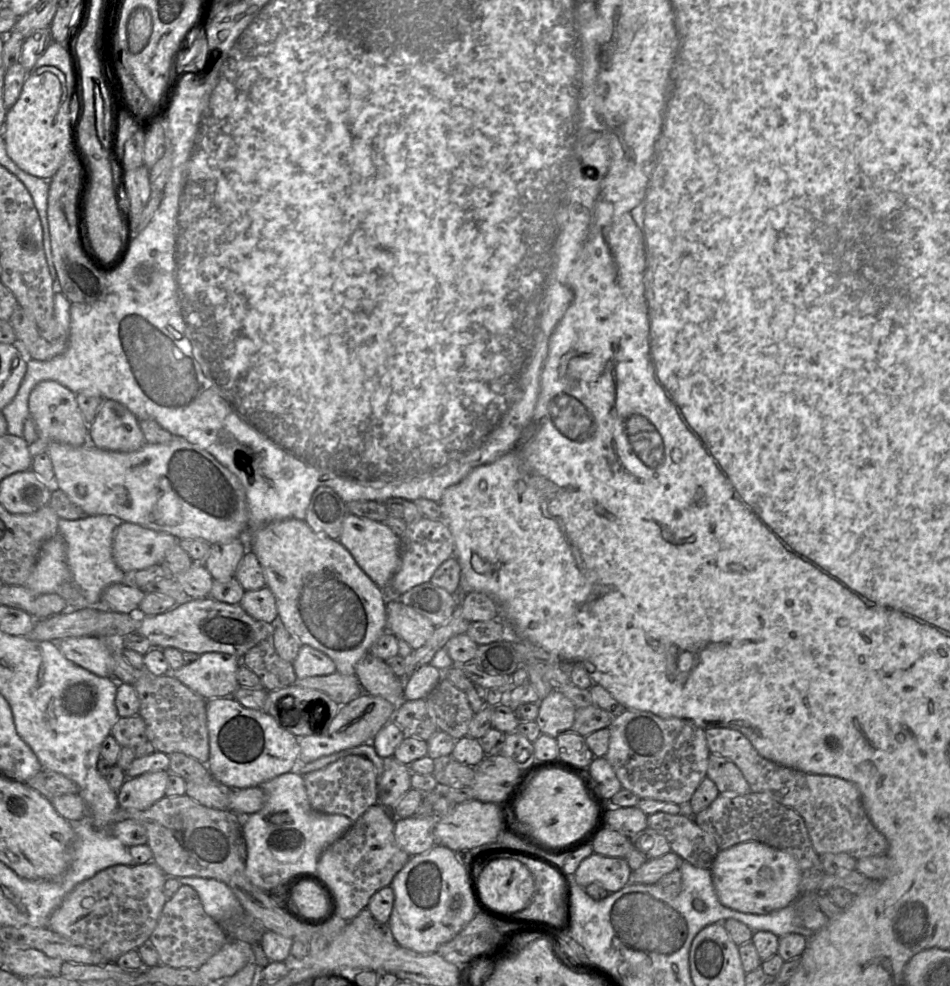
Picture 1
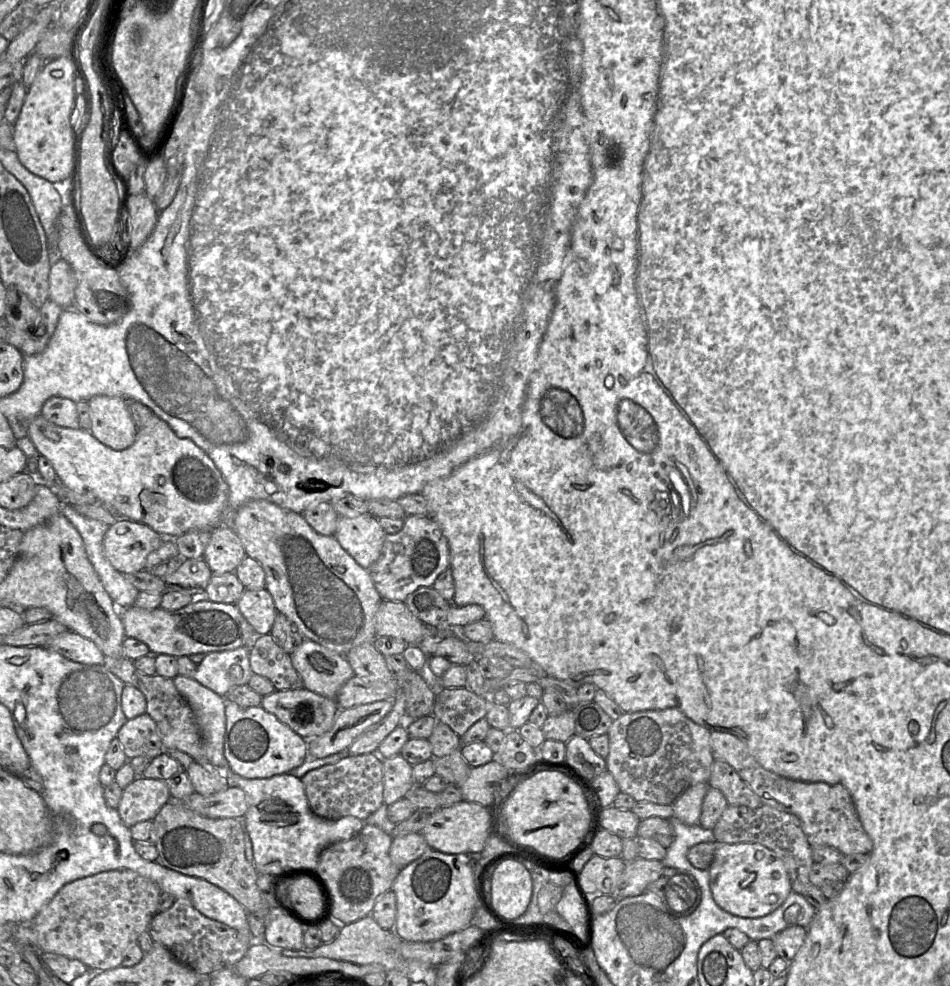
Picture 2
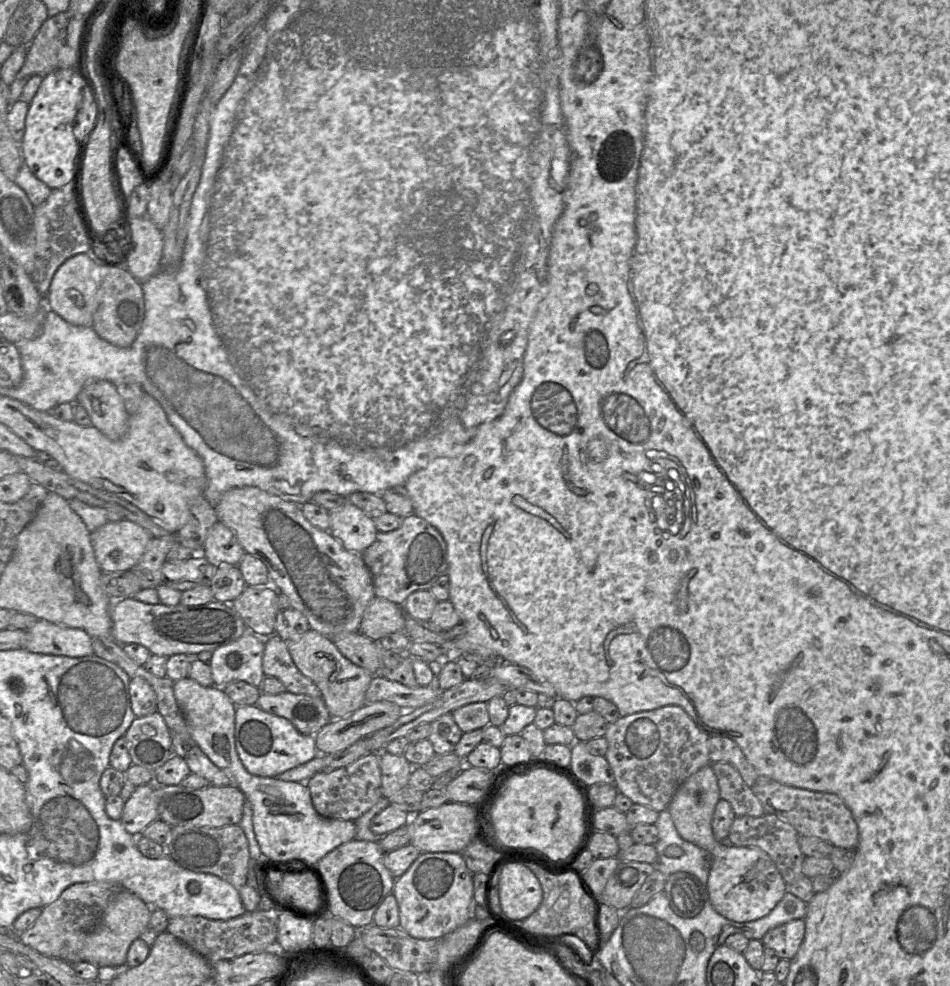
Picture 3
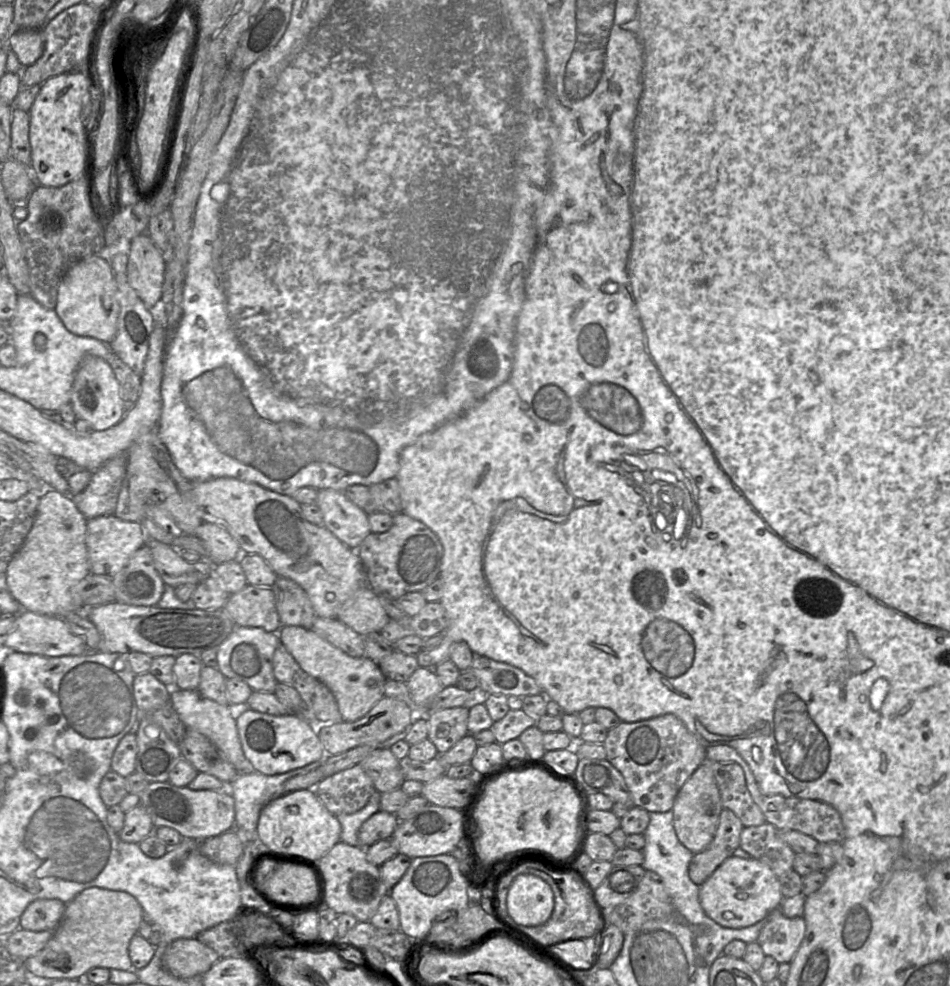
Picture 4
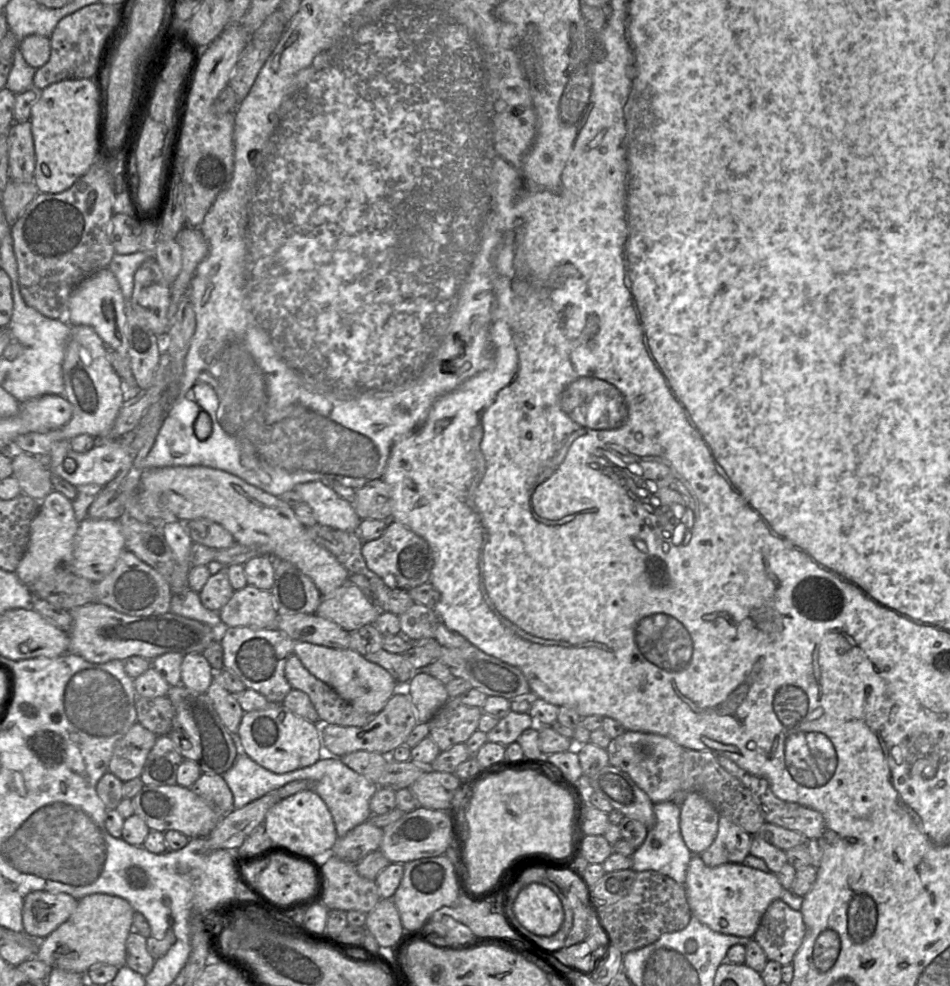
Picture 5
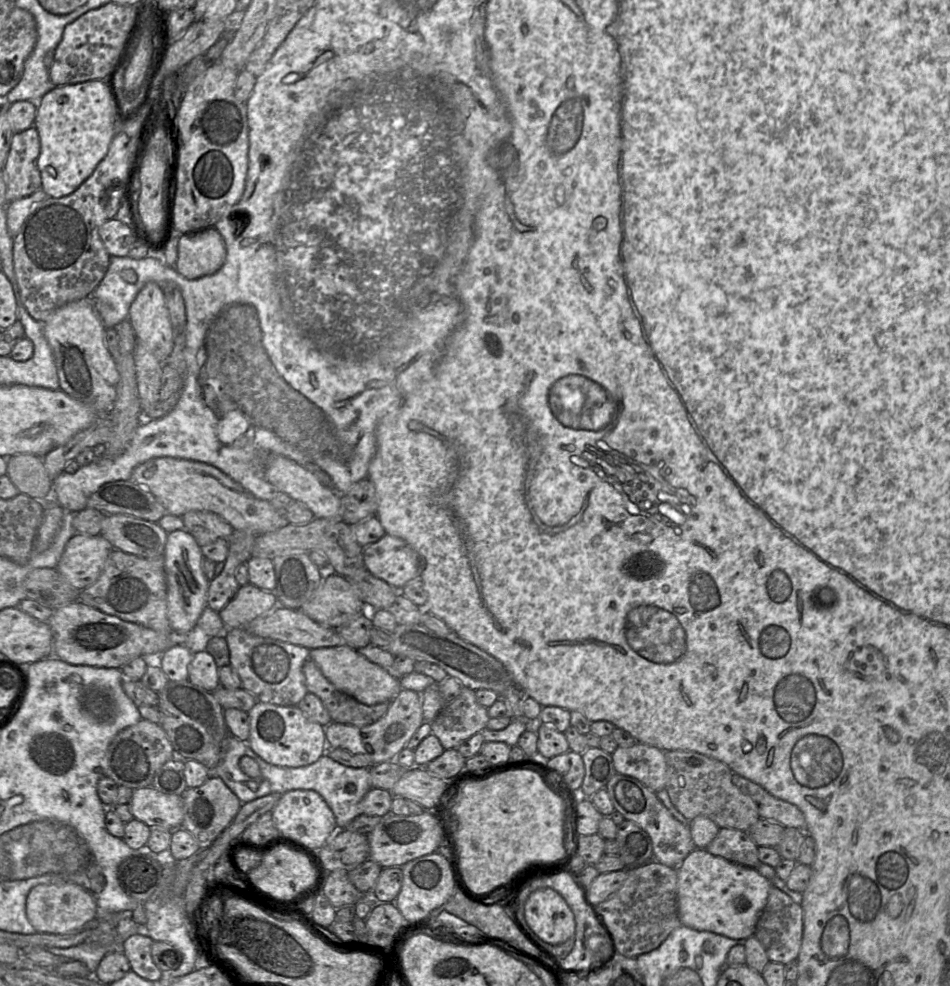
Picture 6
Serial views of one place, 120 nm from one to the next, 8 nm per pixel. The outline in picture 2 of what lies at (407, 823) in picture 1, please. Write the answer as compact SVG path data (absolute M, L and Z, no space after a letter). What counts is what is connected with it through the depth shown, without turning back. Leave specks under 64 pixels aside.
M420 832L394 835L389 855L393 863L402 869L428 851L424 836Z

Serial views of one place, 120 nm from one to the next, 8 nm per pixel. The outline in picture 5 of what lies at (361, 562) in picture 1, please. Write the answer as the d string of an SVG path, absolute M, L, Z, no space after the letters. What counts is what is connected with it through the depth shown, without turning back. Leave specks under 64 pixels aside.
M311 481L298 484L293 490L311 507L318 524L345 532L358 531L361 519L355 509L329 484Z

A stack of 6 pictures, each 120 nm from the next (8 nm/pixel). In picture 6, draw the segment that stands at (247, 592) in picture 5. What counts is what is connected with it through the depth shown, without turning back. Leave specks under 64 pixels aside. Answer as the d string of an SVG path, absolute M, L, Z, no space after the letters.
M248 583L240 586L232 600L218 613L227 629L246 628L251 621L277 606L278 599L274 592Z

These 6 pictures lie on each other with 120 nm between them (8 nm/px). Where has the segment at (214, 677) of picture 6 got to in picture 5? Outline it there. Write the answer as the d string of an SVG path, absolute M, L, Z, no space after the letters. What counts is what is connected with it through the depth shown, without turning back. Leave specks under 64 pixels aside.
M201 653L184 655L181 663L181 685L199 693L206 693L214 671Z

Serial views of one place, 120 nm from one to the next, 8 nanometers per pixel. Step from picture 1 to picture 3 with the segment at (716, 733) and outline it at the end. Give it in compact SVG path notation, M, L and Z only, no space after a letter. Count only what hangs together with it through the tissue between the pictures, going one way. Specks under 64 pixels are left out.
M710 736L708 750L711 763L727 762L738 770L745 784L761 802L765 814L774 814L786 821L800 836L817 837L838 848L856 849L859 842L858 826L851 811L839 796L784 785L761 775L750 764L740 747L728 737Z

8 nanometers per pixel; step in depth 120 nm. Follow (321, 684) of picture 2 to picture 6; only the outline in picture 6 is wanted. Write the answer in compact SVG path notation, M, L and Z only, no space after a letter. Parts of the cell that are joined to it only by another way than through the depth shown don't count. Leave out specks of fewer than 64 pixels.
M344 643L335 647L310 650L311 659L336 689L367 706L391 702L401 691L400 681L384 668L368 660L360 652Z

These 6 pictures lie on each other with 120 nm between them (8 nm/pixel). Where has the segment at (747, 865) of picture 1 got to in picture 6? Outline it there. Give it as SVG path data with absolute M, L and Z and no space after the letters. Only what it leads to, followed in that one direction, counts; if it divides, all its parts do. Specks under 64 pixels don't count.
M695 849L677 867L678 915L681 924L699 931L746 940L754 935L771 887L771 881L755 868L714 856L706 849Z

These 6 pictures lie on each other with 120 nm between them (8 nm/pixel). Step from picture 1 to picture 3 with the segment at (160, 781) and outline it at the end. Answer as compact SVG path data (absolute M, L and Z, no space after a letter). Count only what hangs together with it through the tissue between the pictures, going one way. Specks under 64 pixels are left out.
M154 781L154 783L149 783L145 785L137 786L130 796L130 798L125 801L124 808L122 812L121 822L126 829L126 831L134 836L140 836L141 832L152 822L157 820L158 817L158 805L156 801L156 786L168 786L168 785L157 785Z

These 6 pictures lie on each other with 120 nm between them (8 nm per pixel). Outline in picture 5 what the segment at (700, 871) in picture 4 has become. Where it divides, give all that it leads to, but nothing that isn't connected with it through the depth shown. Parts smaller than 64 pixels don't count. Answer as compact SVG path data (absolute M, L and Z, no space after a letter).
M719 816L718 831L711 846L700 854L708 867L725 863L743 863L750 854L753 836L729 819Z

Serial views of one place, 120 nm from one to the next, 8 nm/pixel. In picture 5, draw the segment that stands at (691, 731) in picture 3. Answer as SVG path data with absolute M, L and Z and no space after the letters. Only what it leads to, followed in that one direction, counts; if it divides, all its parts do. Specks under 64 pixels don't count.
M626 731L611 740L607 747L609 765L627 773L635 784L643 790L653 804L672 801L682 782L682 746L668 737L653 734Z

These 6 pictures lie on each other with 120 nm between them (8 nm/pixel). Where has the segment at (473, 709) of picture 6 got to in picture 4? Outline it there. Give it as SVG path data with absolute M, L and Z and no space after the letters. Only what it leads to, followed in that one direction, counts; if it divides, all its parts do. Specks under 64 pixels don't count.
M454 707L427 713L428 739L444 754L468 733L469 709Z

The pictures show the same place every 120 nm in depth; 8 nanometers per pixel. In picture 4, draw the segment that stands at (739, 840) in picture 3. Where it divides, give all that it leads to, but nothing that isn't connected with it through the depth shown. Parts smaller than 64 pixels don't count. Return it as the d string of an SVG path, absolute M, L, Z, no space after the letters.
M768 822L744 827L740 835L740 848L769 866L778 878L793 869L794 851L779 837L779 830Z

